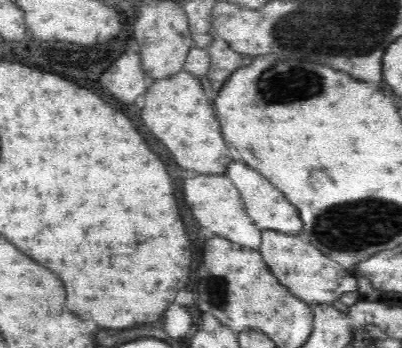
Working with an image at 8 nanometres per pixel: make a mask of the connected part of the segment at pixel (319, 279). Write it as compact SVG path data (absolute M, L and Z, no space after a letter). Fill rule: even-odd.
M262 230L257 250L280 285L310 305L331 303L343 293L357 289L357 278L354 275L349 274L339 263L325 257L314 245L303 241L301 235L297 237L279 231Z

